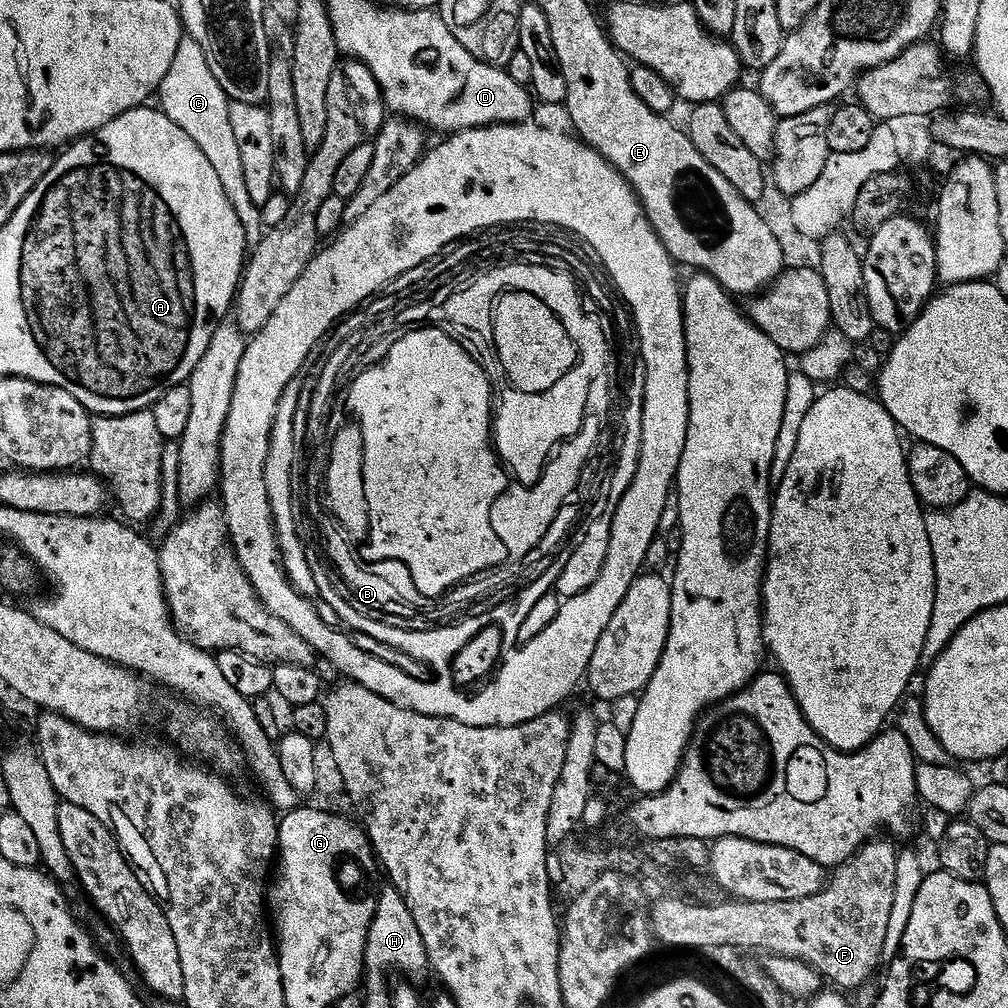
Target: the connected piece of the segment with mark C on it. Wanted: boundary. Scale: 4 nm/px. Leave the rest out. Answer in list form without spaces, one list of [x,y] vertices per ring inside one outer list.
[[[181,46],[177,50],[172,64],[160,79],[159,96],[160,111],[166,114],[166,118],[170,118],[170,122],[174,122],[174,126],[190,134],[190,139],[198,145],[198,150],[202,150],[210,166],[214,166],[218,182],[222,182],[222,190],[226,198],[230,198],[230,206],[234,206],[234,212],[241,218],[255,217],[258,205],[246,191],[246,184],[242,179],[242,162],[238,155],[238,142],[234,139],[234,130],[230,130],[228,121],[230,101],[222,86],[218,86],[218,78],[210,74],[210,66],[206,66],[206,58],[198,46]]]

